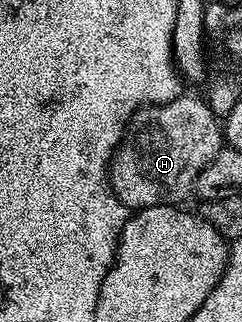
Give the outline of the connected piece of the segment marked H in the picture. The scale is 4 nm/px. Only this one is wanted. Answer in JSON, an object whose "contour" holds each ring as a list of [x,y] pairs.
{"contour":[[[181,95],[161,105],[136,110],[136,137],[124,141],[120,157],[108,167],[114,195],[130,211],[146,206],[181,204],[195,190],[198,175],[222,147],[222,125],[203,96]]]}

